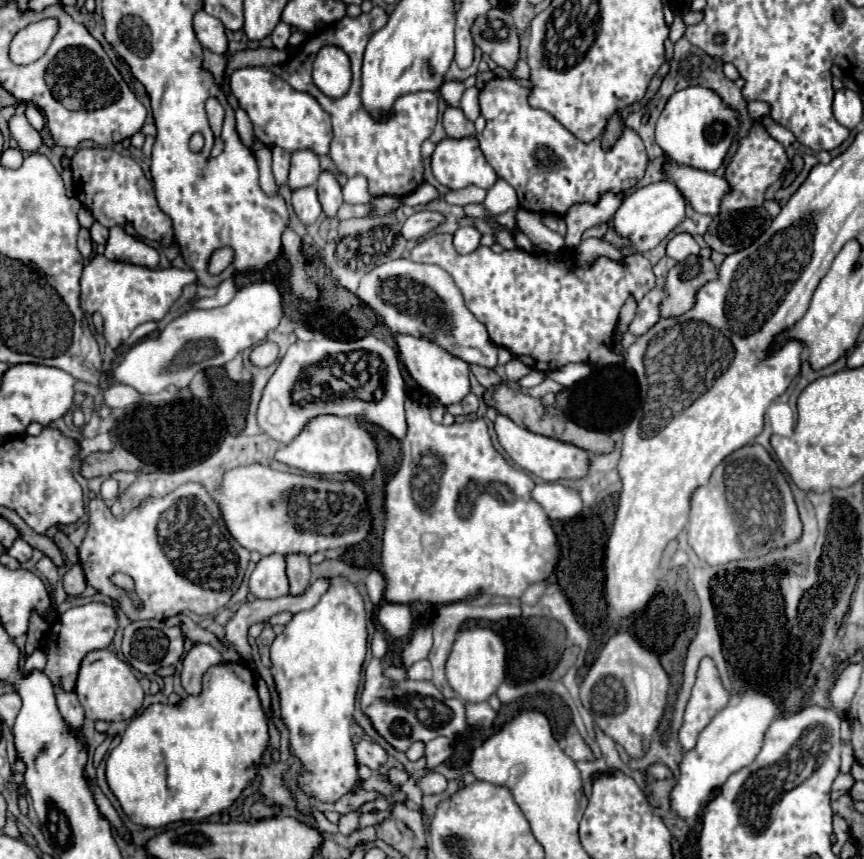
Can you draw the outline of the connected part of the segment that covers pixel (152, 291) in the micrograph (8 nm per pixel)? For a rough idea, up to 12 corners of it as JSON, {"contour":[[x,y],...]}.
{"contour":[[98,255],[84,267],[80,307],[100,311],[118,349],[162,321],[192,269],[146,269]]}

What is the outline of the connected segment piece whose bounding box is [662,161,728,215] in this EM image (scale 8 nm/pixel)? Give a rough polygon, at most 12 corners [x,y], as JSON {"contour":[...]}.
{"contour":[[674,161],[666,179],[704,215],[718,215],[722,177]]}

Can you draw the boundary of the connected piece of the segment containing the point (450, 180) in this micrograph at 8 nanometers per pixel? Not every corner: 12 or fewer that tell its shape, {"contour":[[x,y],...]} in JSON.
{"contour":[[474,135],[442,139],[432,175],[448,189],[498,180]]}

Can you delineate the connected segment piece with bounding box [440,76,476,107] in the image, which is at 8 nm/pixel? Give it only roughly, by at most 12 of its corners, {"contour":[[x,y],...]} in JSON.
{"contour":[[476,76],[464,83],[446,81],[440,93],[446,103],[458,107],[464,89],[475,84]]}

